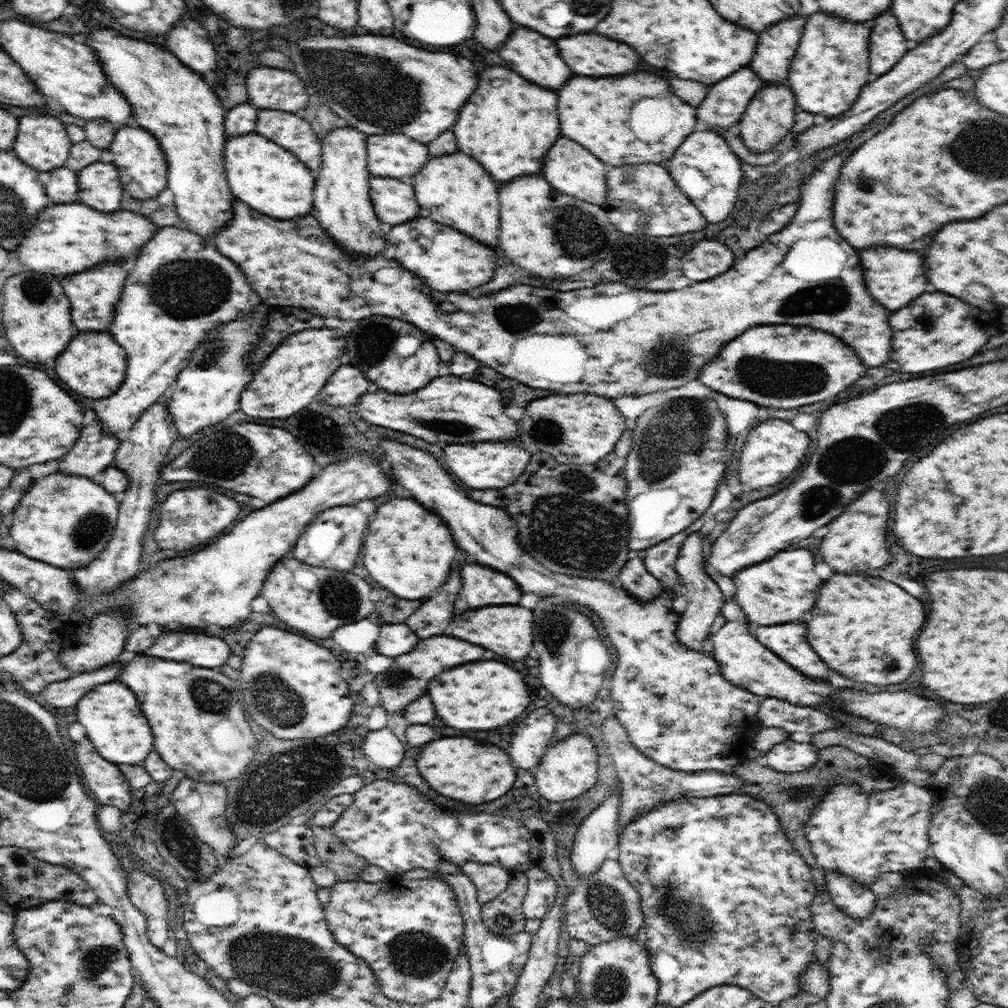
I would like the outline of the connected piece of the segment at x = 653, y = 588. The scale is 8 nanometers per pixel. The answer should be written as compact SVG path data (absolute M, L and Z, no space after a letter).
M640 557L628 559L617 578L624 589L643 602L654 600L664 589L661 580L646 570L645 562Z

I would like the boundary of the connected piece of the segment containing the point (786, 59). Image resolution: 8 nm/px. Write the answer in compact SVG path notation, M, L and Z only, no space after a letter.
M803 14L787 18L759 32L759 43L750 67L764 85L788 84L788 70L792 56L804 32Z

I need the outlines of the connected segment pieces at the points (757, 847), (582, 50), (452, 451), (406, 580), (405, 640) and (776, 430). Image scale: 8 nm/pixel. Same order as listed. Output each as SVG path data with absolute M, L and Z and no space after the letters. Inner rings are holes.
M736 794L714 796L713 798L680 798L672 800L666 806L654 808L640 815L633 823L628 824L619 836L619 865L625 872L630 884L639 892L643 910L642 942L646 946L652 972L659 982L657 1003L666 1006L683 1007L710 987L722 984L736 985L748 989L758 998L772 1003L782 1004L789 998L796 998L803 992L801 976L809 969L815 959L816 932L809 905L817 893L813 874L808 863L788 840L780 826L779 818L768 804L754 800L750 796ZM675 830L675 837L668 838L664 832Z
M576 34L576 36L564 36L556 40L560 48L562 60L572 68L574 74L580 76L622 76L630 74L640 66L638 54L628 46L620 44L618 40L608 40L606 36L596 36L592 34Z
M484 442L484 444L450 444L444 448L446 466L458 480L462 478L464 484L470 488L486 490L486 488L504 488L512 484L526 465L530 462L530 452L520 442Z
M390 500L378 508L364 536L364 552L359 563L366 566L372 578L398 598L422 600L434 594L448 578L452 558L458 552L452 532L440 516L428 512L416 500Z
M404 623L379 625L380 637L377 650L381 655L390 658L412 651L418 644L418 638Z
M774 418L774 420L760 420L750 432L746 446L740 458L740 482L748 484L750 488L758 490L762 486L778 484L783 478L788 478L794 472L802 458L807 454L810 438L806 432L797 430L788 420Z

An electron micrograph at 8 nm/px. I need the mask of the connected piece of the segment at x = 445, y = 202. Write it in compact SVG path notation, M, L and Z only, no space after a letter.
M458 151L452 154L429 157L420 172L411 178L420 216L430 216L436 222L452 226L482 244L494 246L498 228L498 186L490 174L472 156Z

